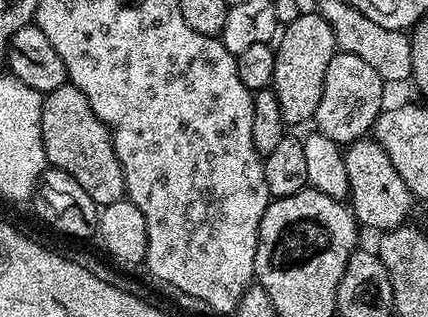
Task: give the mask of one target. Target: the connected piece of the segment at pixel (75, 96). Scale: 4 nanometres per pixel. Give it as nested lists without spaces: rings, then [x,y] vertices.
[[[67,84],[43,97],[40,132],[47,163],[55,170],[68,172],[99,208],[123,201],[126,185],[110,129],[92,112],[80,88]]]

